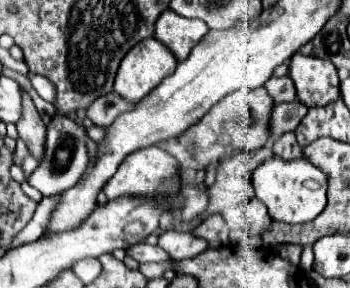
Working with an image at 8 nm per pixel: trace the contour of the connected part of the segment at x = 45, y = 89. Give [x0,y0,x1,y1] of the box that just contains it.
[29,72,55,104]

